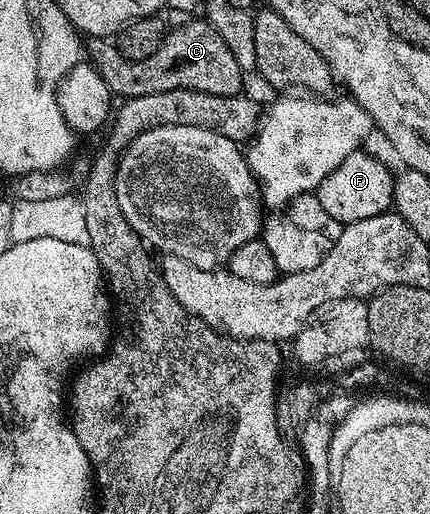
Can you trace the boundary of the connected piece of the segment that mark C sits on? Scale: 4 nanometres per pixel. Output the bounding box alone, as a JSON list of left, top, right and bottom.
[87,18,243,97]

